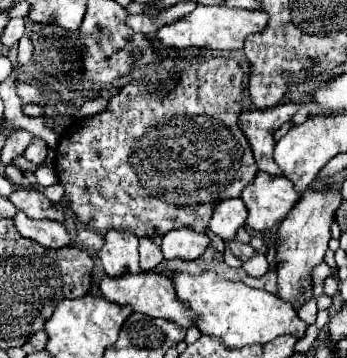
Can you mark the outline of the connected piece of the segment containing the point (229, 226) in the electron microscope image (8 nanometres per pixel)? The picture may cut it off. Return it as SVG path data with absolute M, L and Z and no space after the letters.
M236 197L236 199L226 199L220 201L214 207L212 219L210 219L210 231L214 231L218 237L222 237L224 241L232 241L236 231L240 227L244 227L246 223L246 205Z

